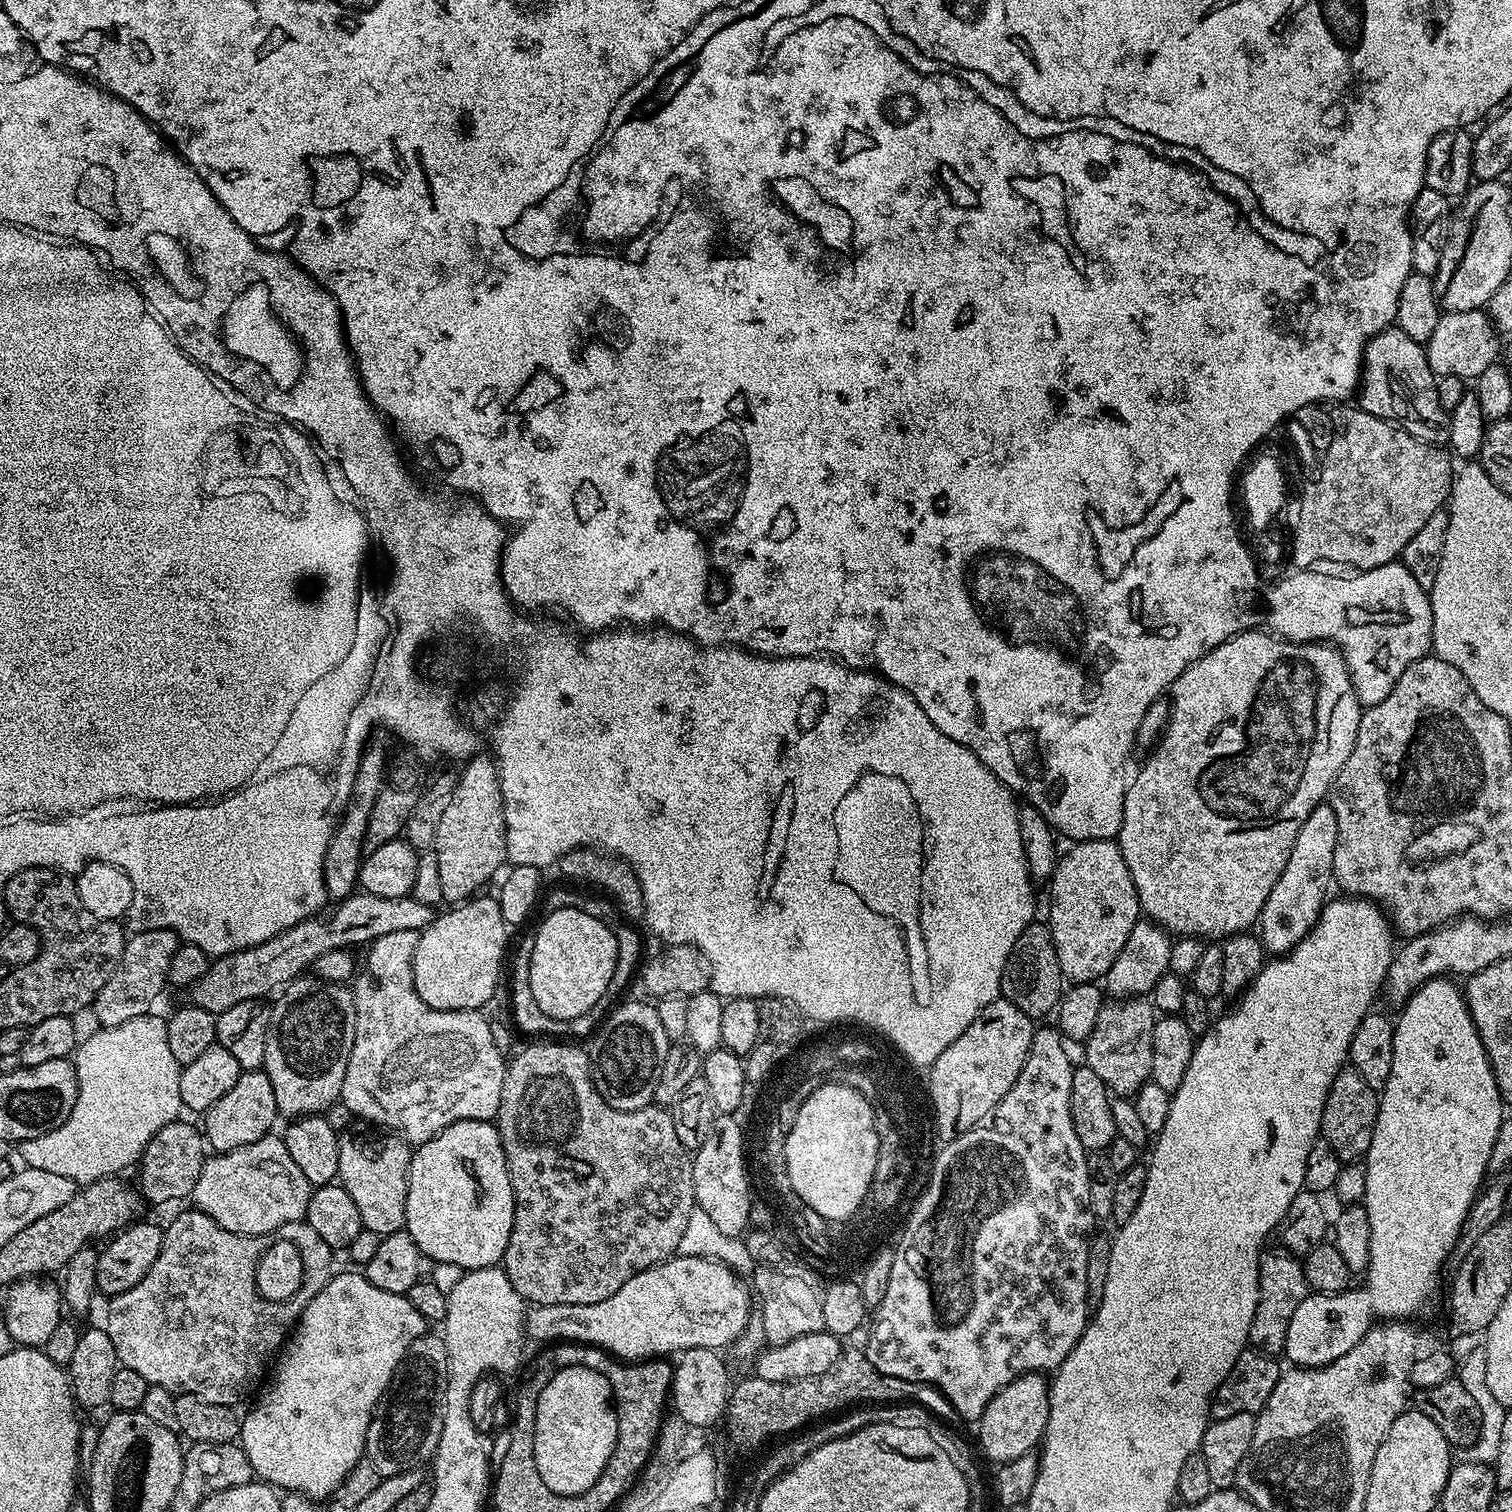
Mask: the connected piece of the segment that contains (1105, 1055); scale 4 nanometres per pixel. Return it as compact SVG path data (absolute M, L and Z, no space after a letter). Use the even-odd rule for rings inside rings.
M1120 998L1115 1002L1105 1003L1098 1014L1098 1022L1094 1022L1094 1030L1089 1034L1084 1048L1083 1063L1108 1088L1109 1093L1120 1098L1132 1098L1140 1091L1140 1087L1149 1083L1152 1071L1150 1070L1150 1058L1152 1057L1152 1028L1148 1025L1148 1019L1157 1018L1158 1013L1148 998Z

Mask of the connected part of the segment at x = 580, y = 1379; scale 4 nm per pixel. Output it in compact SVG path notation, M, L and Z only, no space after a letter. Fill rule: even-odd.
M581 1364L555 1369L536 1403L534 1462L542 1482L546 1482L554 1494L563 1496L577 1496L590 1490L602 1470L606 1470L617 1438L616 1405L607 1378Z

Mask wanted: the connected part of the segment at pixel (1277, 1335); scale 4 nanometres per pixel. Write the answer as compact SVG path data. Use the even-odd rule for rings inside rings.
M1280 1252L1260 1257L1260 1297L1248 1335L1248 1343L1255 1351L1269 1354L1283 1353L1286 1330L1290 1330L1290 1318L1294 1318L1294 1310L1298 1310L1298 1306L1310 1295L1303 1263L1291 1254Z

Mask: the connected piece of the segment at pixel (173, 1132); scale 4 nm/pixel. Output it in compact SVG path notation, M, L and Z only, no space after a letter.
M177 1118L171 1124L162 1126L162 1130L158 1130L158 1134L154 1134L154 1138L145 1146L144 1154L138 1161L138 1191L147 1203L148 1200L152 1204L187 1201L198 1182L198 1174L202 1174L206 1159L206 1141L197 1125L195 1128L194 1125L183 1124L182 1121L183 1119Z

